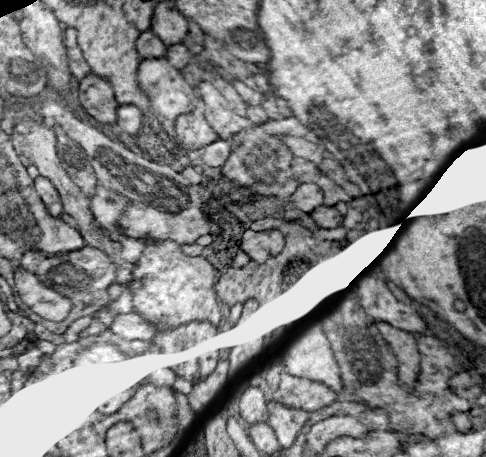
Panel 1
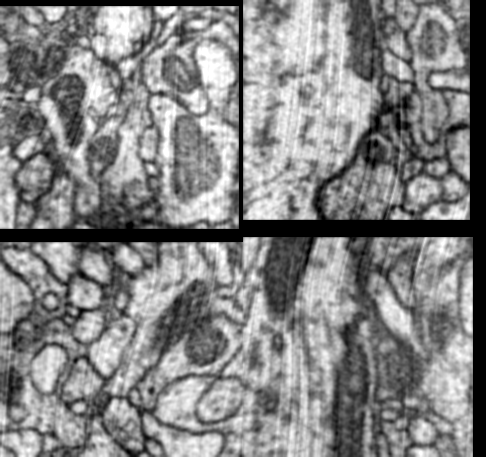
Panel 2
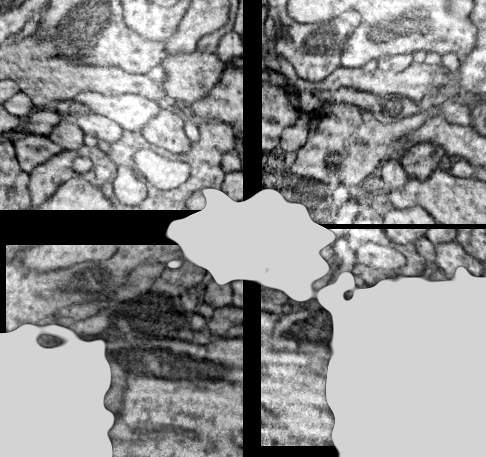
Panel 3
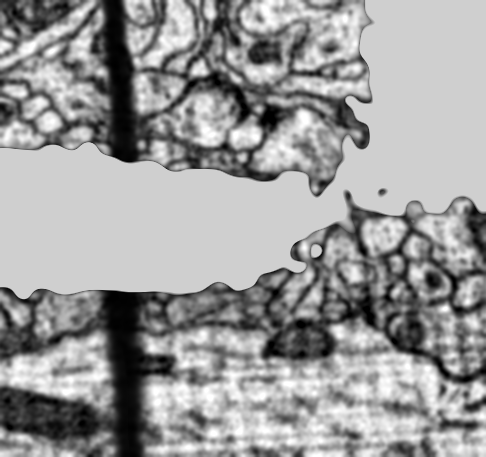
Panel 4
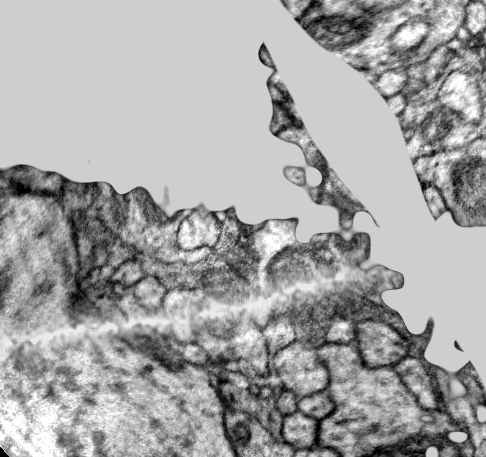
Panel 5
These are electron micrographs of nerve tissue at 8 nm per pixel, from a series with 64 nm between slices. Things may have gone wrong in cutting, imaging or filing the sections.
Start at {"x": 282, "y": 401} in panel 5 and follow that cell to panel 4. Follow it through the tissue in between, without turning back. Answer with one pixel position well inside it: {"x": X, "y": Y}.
{"x": 398, "y": 265}

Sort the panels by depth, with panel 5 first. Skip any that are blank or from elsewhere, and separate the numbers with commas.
5, 1, 2, 3, 4

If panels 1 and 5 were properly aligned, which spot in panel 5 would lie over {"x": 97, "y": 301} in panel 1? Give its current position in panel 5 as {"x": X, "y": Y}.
{"x": 414, "y": 104}

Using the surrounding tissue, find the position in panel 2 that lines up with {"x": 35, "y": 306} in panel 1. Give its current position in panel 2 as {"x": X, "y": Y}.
{"x": 225, "y": 60}

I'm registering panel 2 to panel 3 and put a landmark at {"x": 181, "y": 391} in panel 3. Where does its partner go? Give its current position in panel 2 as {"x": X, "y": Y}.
{"x": 323, "y": 382}

